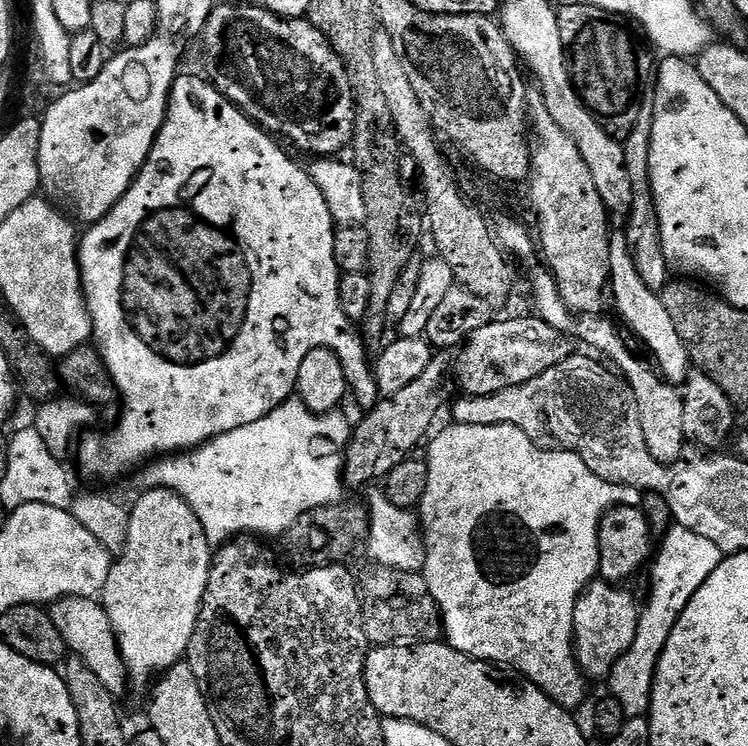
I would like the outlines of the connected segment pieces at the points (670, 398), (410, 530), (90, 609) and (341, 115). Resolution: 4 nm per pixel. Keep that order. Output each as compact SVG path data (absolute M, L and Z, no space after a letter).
M588 314L576 328L575 339L585 340L593 353L599 354L605 361L614 365L615 371L623 376L624 380L634 390L634 402L638 410L638 422L642 426L642 438L645 446L654 454L654 458L665 462L679 460L685 455L684 443L686 437L682 430L682 406L684 398L681 389L677 385L669 384L659 371L651 363L639 360L634 353L628 349L626 341L620 337L620 332L608 320L603 320L603 315Z
M452 424L440 433L437 431L431 437L432 445L426 449L428 457L428 469L430 478L426 486L426 494L422 498L418 515L420 524L424 527L424 548L420 548L420 524L415 520L415 515L406 514L403 508L384 506L380 516L372 516L372 538L370 552L374 557L380 556L379 563L384 566L402 566L407 572L420 572L428 584L432 585L432 593L436 599L436 605L440 607L442 632L446 642L462 654L474 657L475 660L487 660L501 666L511 666L523 676L545 692L550 699L558 702L563 708L576 710L576 707L584 700L584 683L586 677L580 671L580 665L576 663L574 651L574 637L572 635L572 615L574 606L578 602L582 586L587 586L597 579L600 566L600 547L598 546L598 532L600 530L600 518L609 508L617 506L637 507L641 503L642 493L639 488L631 488L625 484L611 484L598 474L594 474L582 462L582 458L573 452L553 450L548 446L541 446L537 441L530 439L522 430L518 430L509 424L498 426L462 426Z
M64 596L61 600L53 600L50 605L52 621L58 626L58 634L66 642L71 655L82 658L90 670L110 690L112 695L120 698L128 687L127 672L124 659L120 657L120 647L116 641L114 630L110 626L110 618L106 614L103 603L91 596Z
M220 4L213 7L210 18L206 22L202 33L204 40L204 64L208 67L207 79L231 102L235 108L240 109L253 124L259 124L265 132L275 134L277 137L285 136L292 144L297 144L304 152L313 152L316 158L332 158L340 151L347 149L352 142L352 135L356 129L356 95L352 93L352 83L348 77L348 71L344 68L344 61L339 54L328 45L324 35L315 28L306 18L298 20L284 20L281 16L275 16L263 6L257 8L243 8L240 4Z

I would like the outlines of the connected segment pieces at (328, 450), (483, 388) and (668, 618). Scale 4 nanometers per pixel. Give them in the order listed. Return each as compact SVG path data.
M299 402L279 404L274 412L258 422L250 422L250 426L215 436L195 450L153 459L143 469L140 480L145 489L165 488L188 501L190 510L198 514L198 522L204 524L210 542L227 541L230 534L283 534L309 508L320 508L326 502L341 499L342 446L347 445L350 432L347 427L340 428L340 415L339 411L317 415Z
M532 314L517 320L493 319L482 330L474 330L459 349L460 357L454 360L454 384L466 396L498 394L498 390L522 386L573 355L571 343L565 333L554 330L554 326Z
M672 526L665 534L664 541L661 544L659 541L654 563L651 565L652 593L648 596L648 605L643 605L640 625L630 650L610 673L610 680L616 683L610 688L611 695L622 702L625 717L644 716L652 707L652 683L656 677L660 655L670 638L670 630L674 630L690 598L698 594L698 586L702 586L702 582L706 582L706 578L710 578L710 574L718 570L725 555L725 552L718 550L718 546L714 546L714 542L710 542L710 538L702 538L702 534L679 526Z

